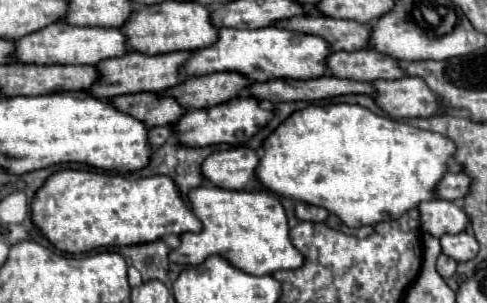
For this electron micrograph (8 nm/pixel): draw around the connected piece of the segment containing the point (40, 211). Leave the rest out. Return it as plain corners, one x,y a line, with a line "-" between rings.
59,170
33,196
33,222
55,248
71,254
103,246
155,242
167,234
199,232
203,224
183,202
167,176
127,180
119,174
91,170

